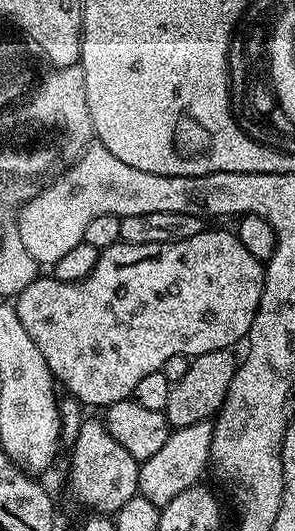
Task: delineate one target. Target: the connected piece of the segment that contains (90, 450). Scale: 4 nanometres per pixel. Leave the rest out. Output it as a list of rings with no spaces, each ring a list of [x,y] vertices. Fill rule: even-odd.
[[[85,418],[75,442],[70,445],[72,468],[68,471],[68,483],[76,499],[92,507],[96,513],[114,513],[130,501],[140,490],[140,463],[110,437],[103,418]]]

